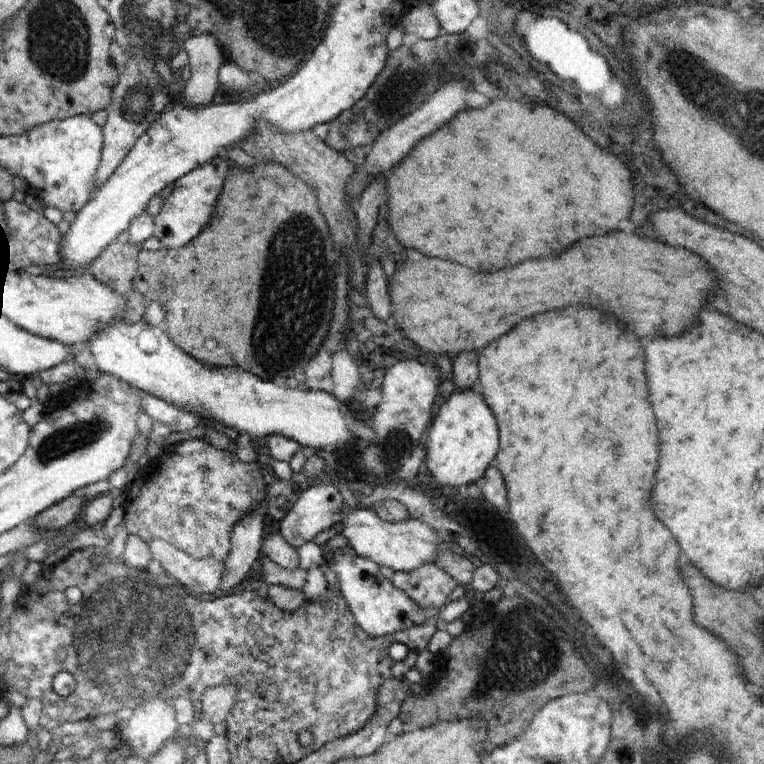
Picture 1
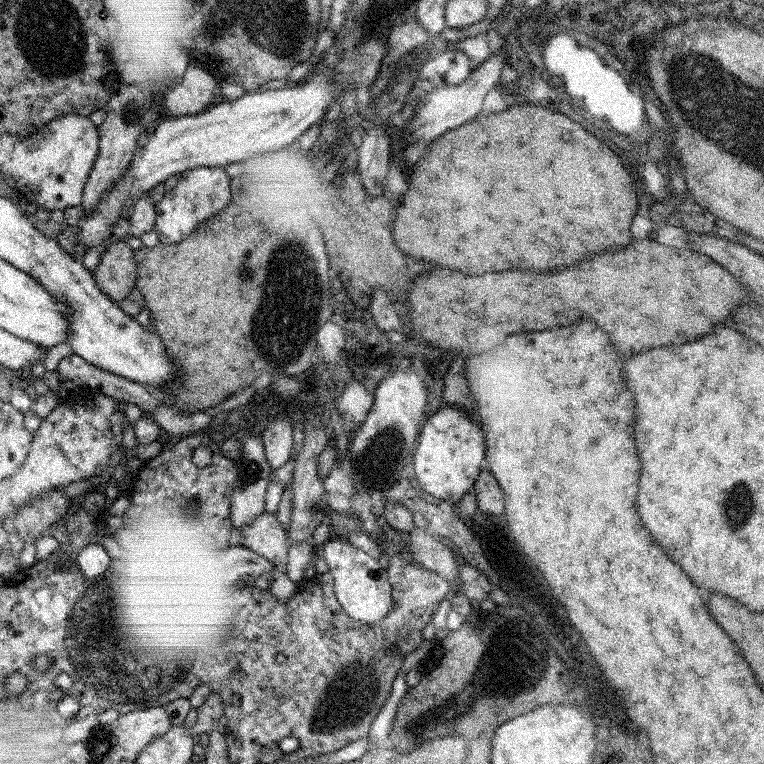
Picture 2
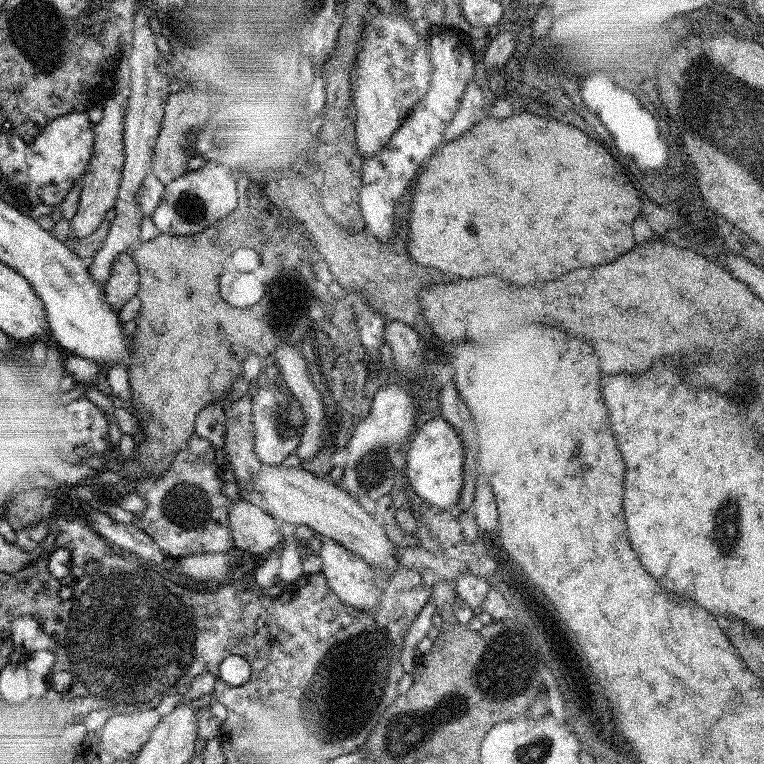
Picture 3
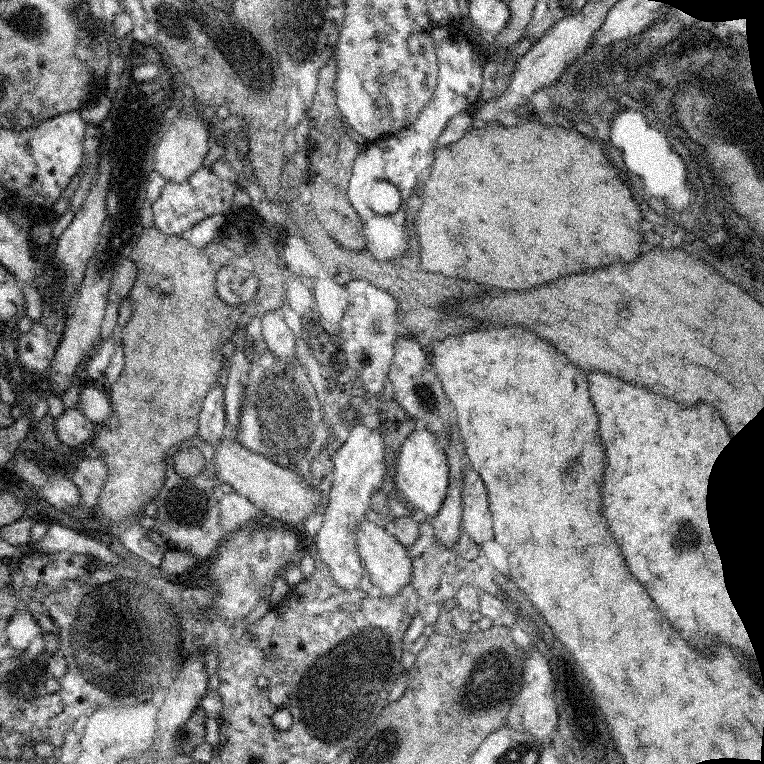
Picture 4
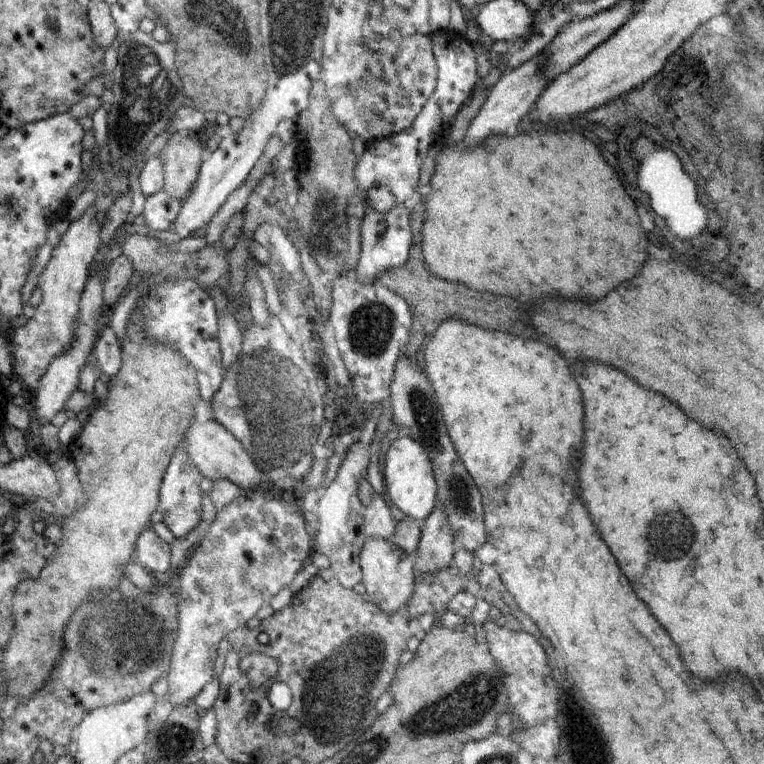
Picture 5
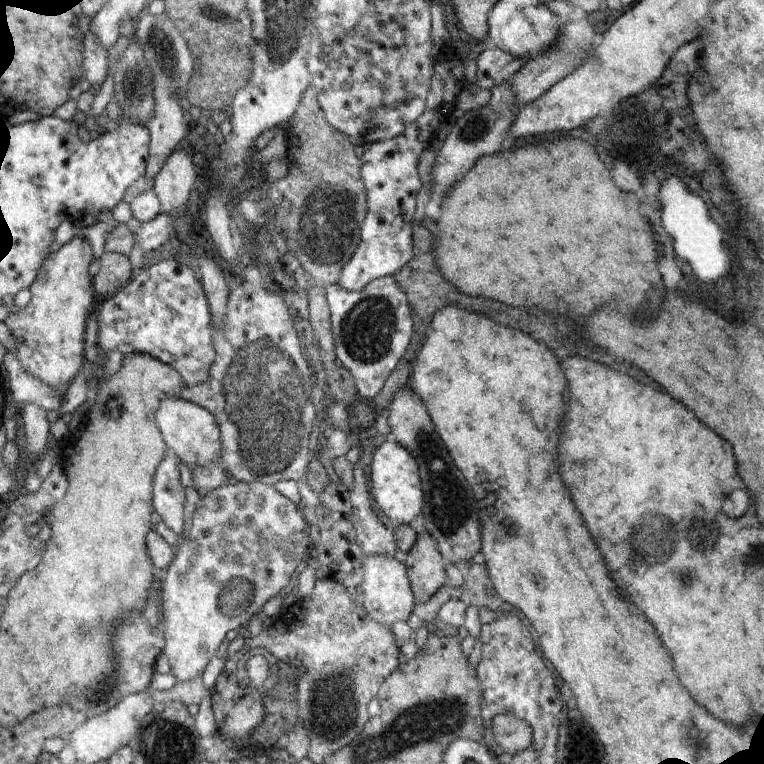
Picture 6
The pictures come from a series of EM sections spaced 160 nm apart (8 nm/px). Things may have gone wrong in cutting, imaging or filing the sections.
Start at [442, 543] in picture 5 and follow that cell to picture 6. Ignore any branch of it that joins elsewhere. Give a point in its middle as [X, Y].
[424, 563]

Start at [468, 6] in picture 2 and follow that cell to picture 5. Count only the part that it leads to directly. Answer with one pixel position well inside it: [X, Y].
[506, 20]

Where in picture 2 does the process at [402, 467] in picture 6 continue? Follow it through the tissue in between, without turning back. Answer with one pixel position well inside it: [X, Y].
[451, 453]

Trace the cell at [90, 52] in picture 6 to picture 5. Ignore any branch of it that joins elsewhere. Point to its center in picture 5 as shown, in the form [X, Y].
[105, 33]

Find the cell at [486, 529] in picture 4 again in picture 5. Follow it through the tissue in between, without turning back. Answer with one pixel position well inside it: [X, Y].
[416, 411]

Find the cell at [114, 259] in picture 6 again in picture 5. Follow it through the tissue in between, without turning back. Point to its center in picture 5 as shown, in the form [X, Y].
[121, 270]

